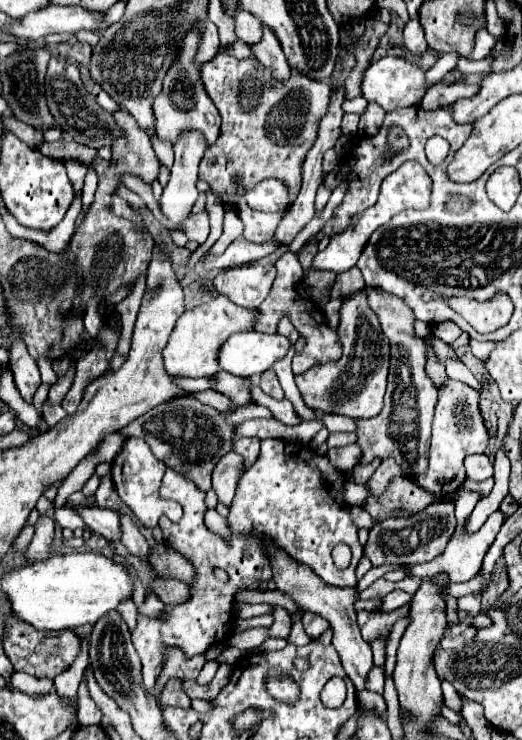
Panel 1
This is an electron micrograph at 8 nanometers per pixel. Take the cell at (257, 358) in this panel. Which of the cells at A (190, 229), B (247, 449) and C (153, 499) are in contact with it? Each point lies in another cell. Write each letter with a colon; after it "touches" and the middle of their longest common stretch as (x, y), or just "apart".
A: apart
B: apart
C: apart

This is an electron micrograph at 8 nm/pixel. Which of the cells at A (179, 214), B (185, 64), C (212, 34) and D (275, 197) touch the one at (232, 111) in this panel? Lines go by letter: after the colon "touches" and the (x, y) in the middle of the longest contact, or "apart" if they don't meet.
A: touches (200, 162)
B: touches (214, 105)
C: touches (209, 59)
D: touches (264, 211)

